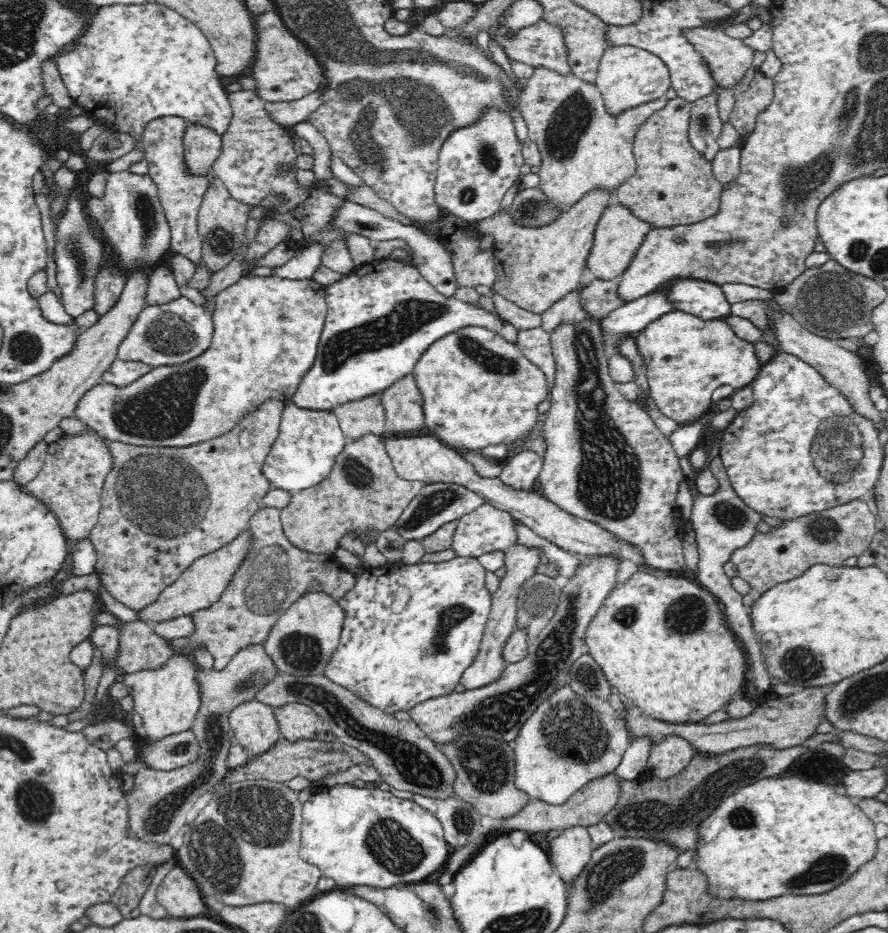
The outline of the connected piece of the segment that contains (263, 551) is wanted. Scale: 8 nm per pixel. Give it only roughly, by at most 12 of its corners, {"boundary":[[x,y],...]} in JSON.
{"boundary":[[281,509],[249,520],[246,560],[194,630],[167,639],[204,648],[214,668],[263,644],[301,596],[342,598],[354,573],[298,550]]}

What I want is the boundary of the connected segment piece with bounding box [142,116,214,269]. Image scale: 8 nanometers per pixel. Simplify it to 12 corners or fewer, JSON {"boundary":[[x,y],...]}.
{"boundary":[[149,122],[148,174],[171,248],[204,263],[198,210],[214,176],[186,167],[188,122]]}

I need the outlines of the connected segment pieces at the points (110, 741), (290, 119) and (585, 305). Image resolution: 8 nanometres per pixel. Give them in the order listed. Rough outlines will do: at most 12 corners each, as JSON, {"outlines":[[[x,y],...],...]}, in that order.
{"outlines":[[[118,720],[86,725],[79,732],[104,751],[133,735]],[[320,88],[293,101],[268,101],[266,111],[286,126],[306,121],[322,104]],[[619,279],[577,287],[582,310],[601,320],[618,308]]]}

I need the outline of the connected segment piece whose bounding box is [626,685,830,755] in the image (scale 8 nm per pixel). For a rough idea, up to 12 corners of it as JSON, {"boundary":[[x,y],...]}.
{"boundary":[[830,685],[797,689],[718,724],[672,723],[629,707],[634,740],[670,733],[719,755],[801,745],[823,722]]}

